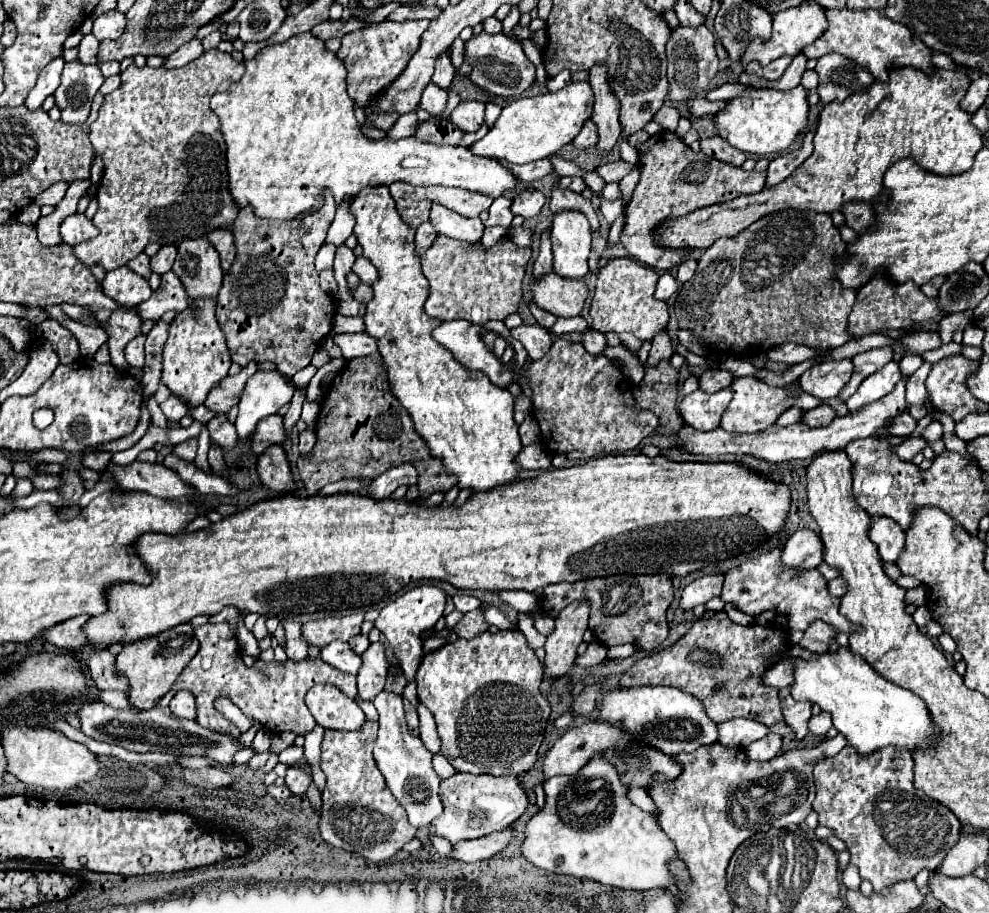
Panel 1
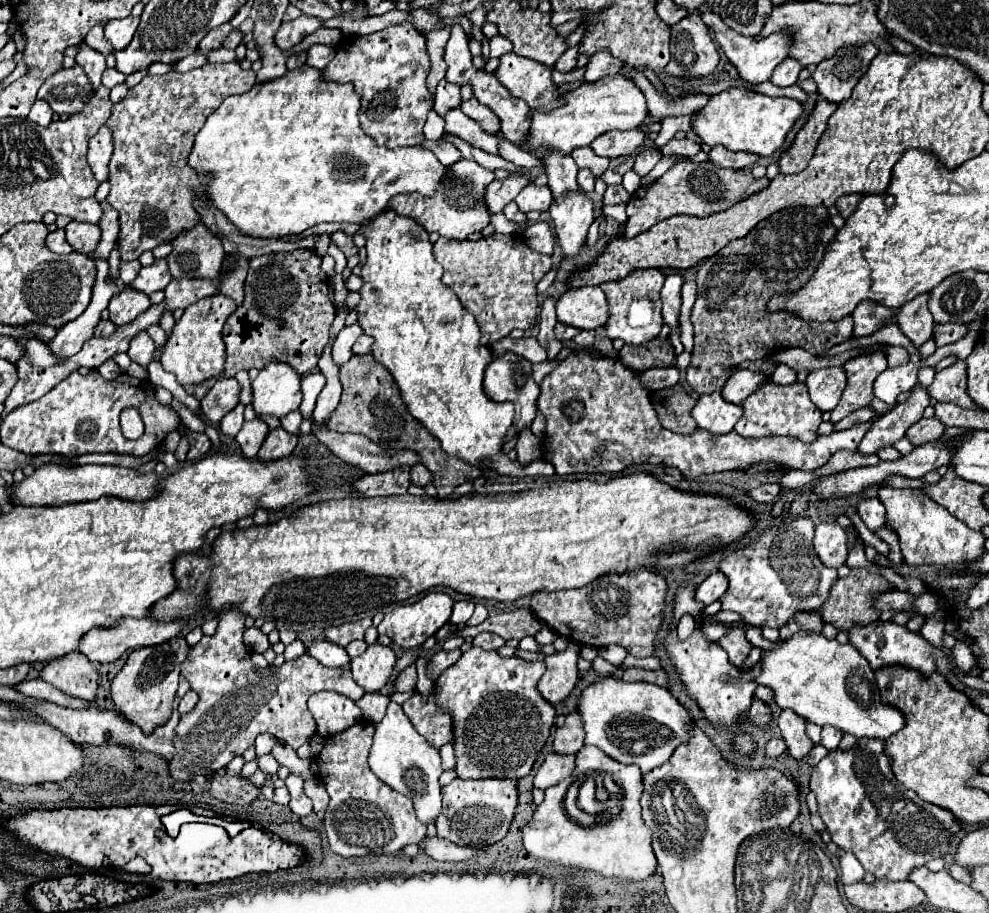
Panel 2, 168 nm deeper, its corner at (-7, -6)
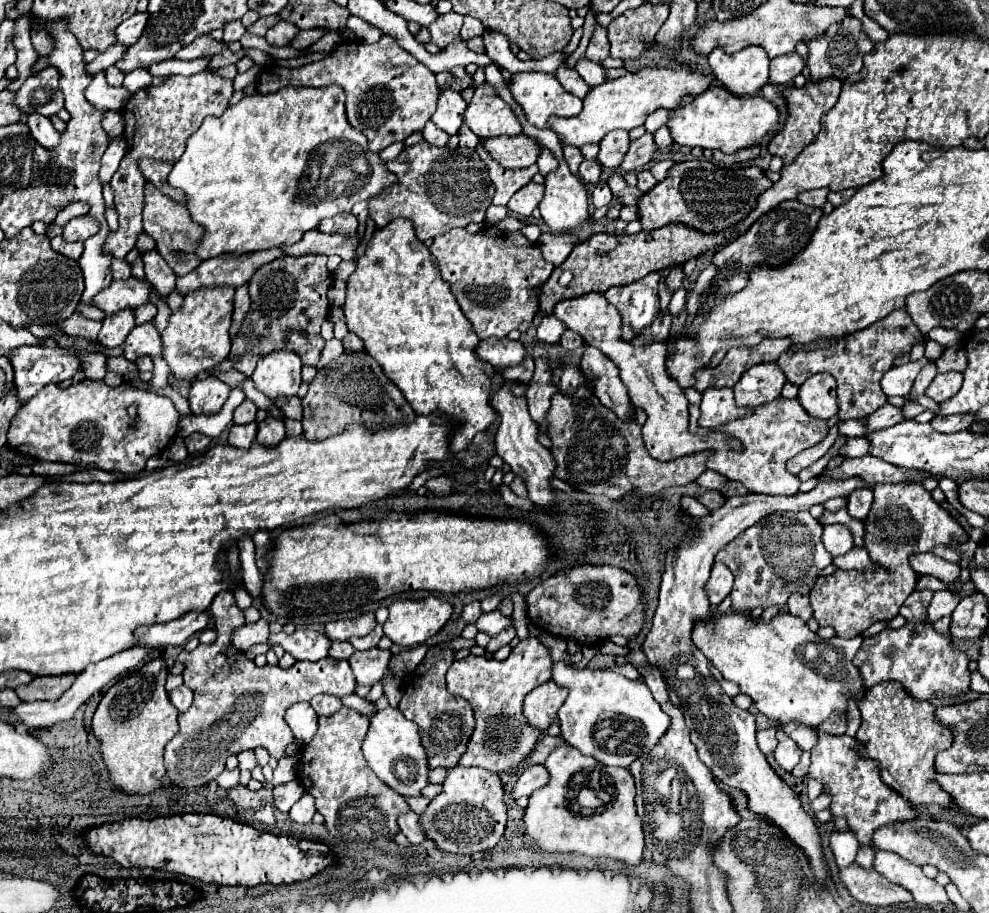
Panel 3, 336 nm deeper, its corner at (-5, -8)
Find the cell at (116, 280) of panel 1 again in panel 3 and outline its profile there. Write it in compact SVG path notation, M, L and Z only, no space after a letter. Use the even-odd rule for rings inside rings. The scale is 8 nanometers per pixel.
M119 311L119 315L107 315L103 319L103 329L99 331L99 343L105 347L119 347L129 331L135 327L135 311Z

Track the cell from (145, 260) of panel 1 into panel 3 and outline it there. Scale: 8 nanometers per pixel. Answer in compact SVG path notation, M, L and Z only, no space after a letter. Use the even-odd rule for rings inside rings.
M115 259L113 263L111 263L111 273L113 273L113 279L115 281L125 281L125 279L129 279L131 277L131 265L127 263L127 261L119 261L119 259Z

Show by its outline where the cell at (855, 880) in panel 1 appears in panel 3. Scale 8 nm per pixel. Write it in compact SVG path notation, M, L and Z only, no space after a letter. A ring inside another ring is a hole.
M843 831L843 833L831 833L829 837L831 841L831 851L835 855L837 867L849 867L855 861L855 855L859 851L859 843L855 839L855 835L851 831Z

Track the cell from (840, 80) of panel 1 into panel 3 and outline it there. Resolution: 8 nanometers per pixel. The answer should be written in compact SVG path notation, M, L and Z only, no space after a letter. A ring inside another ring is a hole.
M845 17L843 23L829 27L825 35L821 35L819 39L809 41L807 47L809 47L807 67L811 71L811 81L815 81L815 83L819 79L829 79L829 77L837 77L841 81L849 79L851 75L855 75L855 73L861 71L863 57L873 51L873 43L861 31L861 21L855 19L855 17Z

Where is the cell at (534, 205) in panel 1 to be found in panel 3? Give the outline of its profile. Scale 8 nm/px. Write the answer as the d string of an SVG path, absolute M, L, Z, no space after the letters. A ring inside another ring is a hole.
M531 181L531 183L527 183L525 187L521 187L521 189L511 197L511 201L507 203L507 207L509 207L513 213L519 213L521 217L529 217L531 211L541 203L543 191L545 191L543 185L537 185L537 183Z

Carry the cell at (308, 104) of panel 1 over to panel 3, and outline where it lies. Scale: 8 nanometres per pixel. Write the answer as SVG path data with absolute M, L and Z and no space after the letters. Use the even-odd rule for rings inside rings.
M285 87L279 89L275 93L267 93L267 95L259 95L253 93L245 99L241 99L237 105L227 107L227 111L221 117L207 117L203 121L203 125L189 137L187 147L181 155L181 159L173 165L173 171L169 173L169 183L171 187L183 189L187 195L187 209L193 217L193 221L197 221L199 225L205 227L205 235L201 245L197 247L197 255L201 259L211 259L217 257L221 253L249 253L249 251L261 251L261 249L271 249L277 247L281 243L297 243L307 231L317 229L319 223L327 217L335 217L339 213L351 213L353 205L359 201L369 201L375 195L379 195L379 191L383 191L383 187L389 187L389 183L395 181L395 175L391 175L391 171L387 171L387 163L383 163L383 159L379 157L379 153L369 151L367 147L367 139L349 127L347 123L347 113L345 113L345 95L343 89L309 89L309 87Z

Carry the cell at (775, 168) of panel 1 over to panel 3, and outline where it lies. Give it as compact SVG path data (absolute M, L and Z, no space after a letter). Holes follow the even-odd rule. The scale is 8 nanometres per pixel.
M833 77L831 79L823 79L819 83L807 81L807 85L803 89L797 89L797 87L785 89L783 95L787 97L787 103L789 103L789 119L787 119L785 127L771 139L769 153L775 155L775 157L781 157L783 163L789 165L819 135L819 131L821 131L821 117L827 111L833 109L833 105L837 103L837 99L841 95L841 81L839 79L833 79Z

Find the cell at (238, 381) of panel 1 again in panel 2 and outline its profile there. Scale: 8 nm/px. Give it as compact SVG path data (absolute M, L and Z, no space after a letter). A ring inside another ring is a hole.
M219 377L215 385L201 399L201 411L211 423L219 423L239 403L239 383L235 379Z

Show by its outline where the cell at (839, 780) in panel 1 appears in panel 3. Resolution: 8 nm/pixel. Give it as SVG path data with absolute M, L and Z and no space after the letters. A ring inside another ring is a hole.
M819 731L819 743L811 749L811 765L809 779L815 779L823 785L823 793L831 797L829 811L833 817L845 817L849 831L859 839L861 847L873 847L871 839L877 827L885 827L891 823L905 823L919 817L913 805L903 799L897 791L887 787L879 775L879 763L875 759L863 757L863 745L859 749L859 741L847 735L827 735Z

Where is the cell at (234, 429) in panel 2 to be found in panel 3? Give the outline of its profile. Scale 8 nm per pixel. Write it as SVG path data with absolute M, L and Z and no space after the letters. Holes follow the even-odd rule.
M245 399L237 409L235 409L235 415L233 415L233 423L235 425L247 425L255 419L255 413L257 413L257 407L255 403L251 403L249 399Z

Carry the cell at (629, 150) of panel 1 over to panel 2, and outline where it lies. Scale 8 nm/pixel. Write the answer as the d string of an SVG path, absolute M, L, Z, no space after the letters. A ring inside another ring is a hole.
M633 169L623 175L623 187L625 187L629 193L633 193L639 185L641 185L641 177L639 177Z

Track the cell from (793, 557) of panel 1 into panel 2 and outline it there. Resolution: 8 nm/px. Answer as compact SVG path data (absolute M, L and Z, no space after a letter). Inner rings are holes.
M835 521L817 525L813 545L815 545L819 559L825 565L831 565L837 569L839 565L843 565L847 561L847 553L849 553L847 533Z

